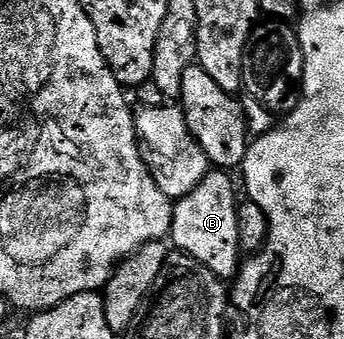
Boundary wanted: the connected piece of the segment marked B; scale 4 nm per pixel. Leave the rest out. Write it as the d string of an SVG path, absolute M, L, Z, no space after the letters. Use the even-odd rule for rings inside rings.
M209 171L189 191L189 195L176 200L171 214L170 240L174 248L189 254L220 279L231 279L241 264L241 209L235 205L235 185L227 171Z

